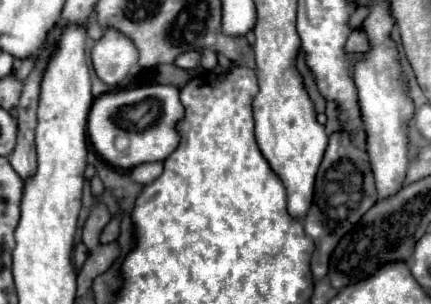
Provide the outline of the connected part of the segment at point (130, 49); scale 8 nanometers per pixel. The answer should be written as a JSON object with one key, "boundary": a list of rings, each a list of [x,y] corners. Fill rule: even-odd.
{"boundary":[[[104,31],[104,37],[96,41],[92,49],[92,65],[102,83],[116,87],[138,61],[138,49],[130,39],[118,35],[118,31]]]}

